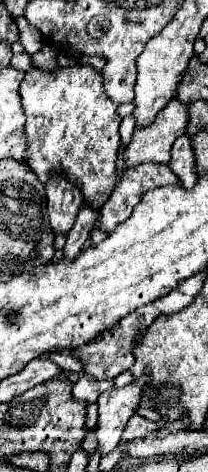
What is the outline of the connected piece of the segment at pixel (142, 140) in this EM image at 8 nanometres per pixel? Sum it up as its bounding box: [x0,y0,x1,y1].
[124,99,188,167]

